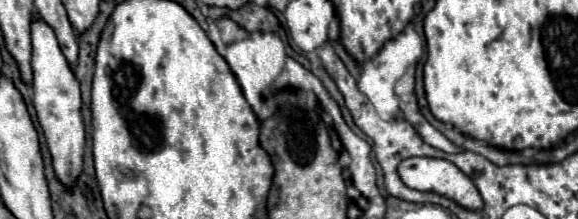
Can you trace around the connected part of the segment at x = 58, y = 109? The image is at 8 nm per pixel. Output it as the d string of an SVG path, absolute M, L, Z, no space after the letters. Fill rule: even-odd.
M41 18L31 22L31 70L33 70L33 106L37 118L47 138L47 146L53 158L53 168L57 178L65 186L73 186L83 170L83 150L85 150L85 128L81 124L81 92L79 82L63 56L53 28Z

